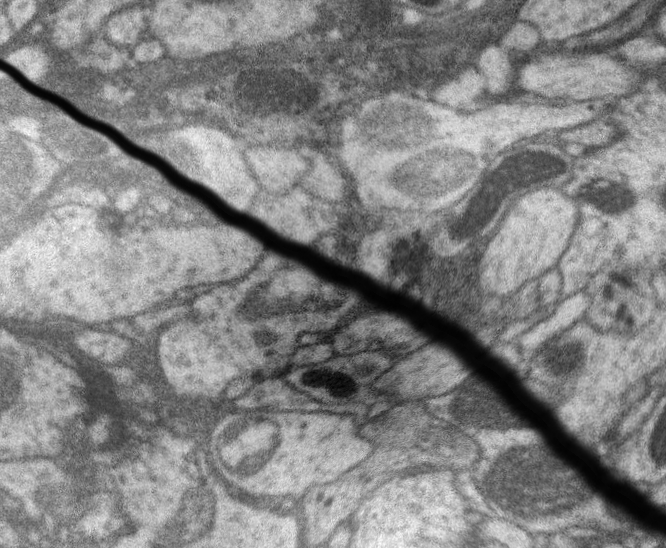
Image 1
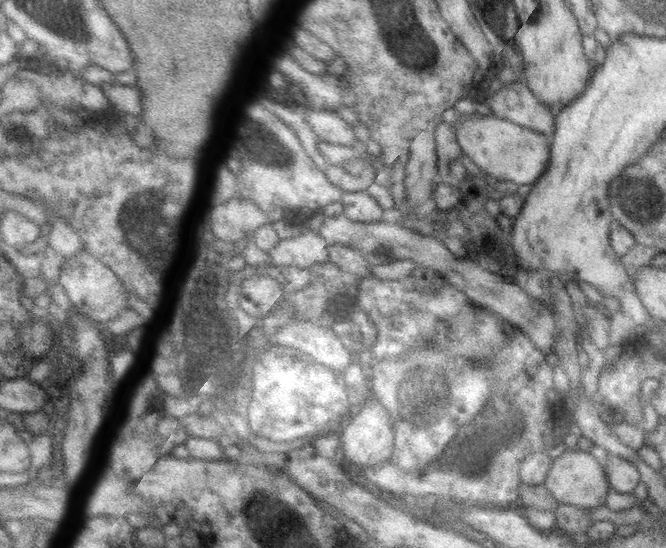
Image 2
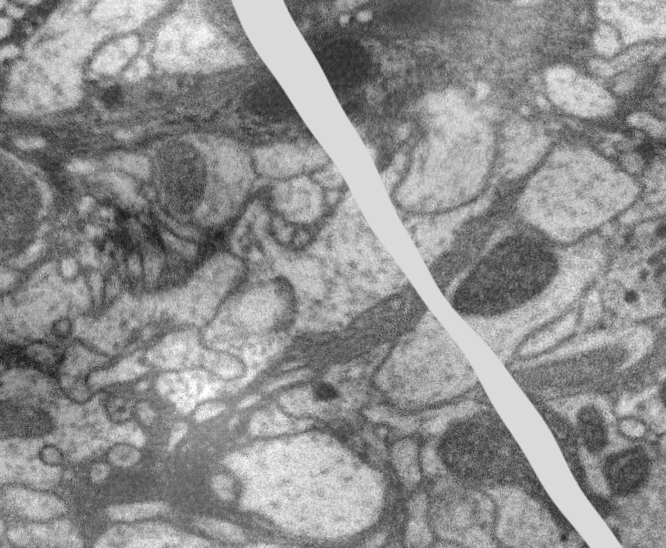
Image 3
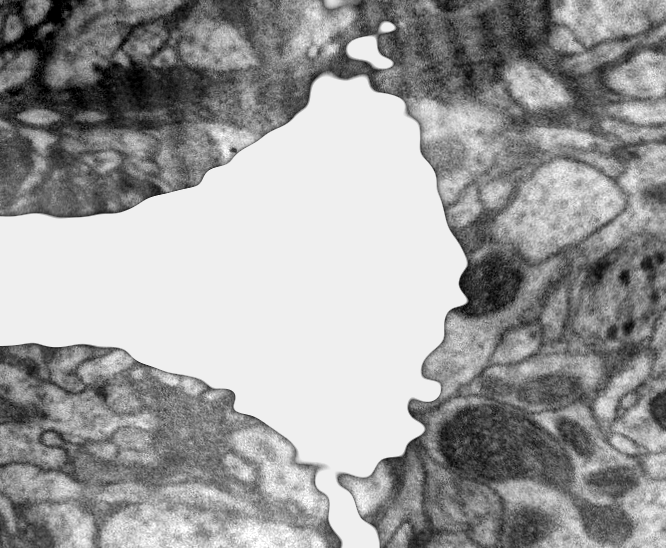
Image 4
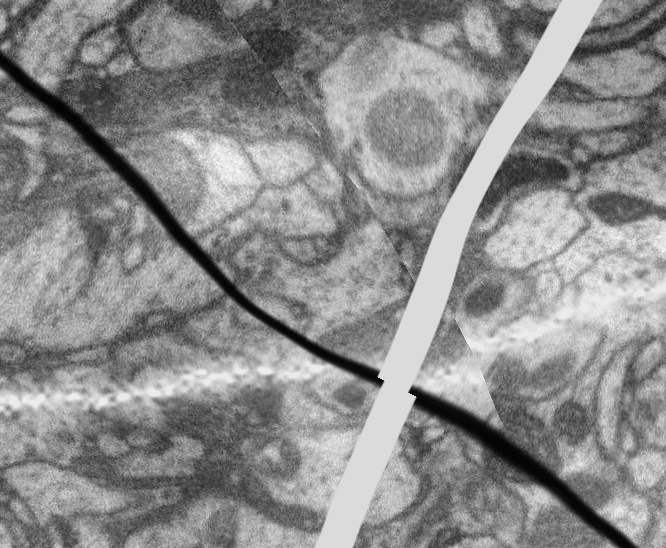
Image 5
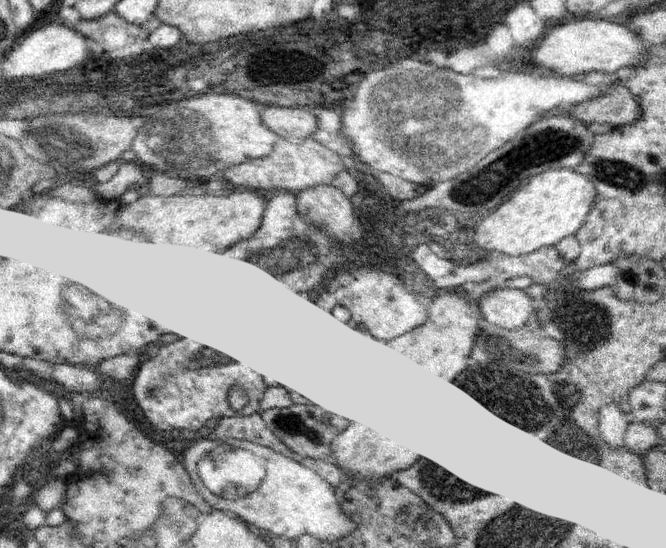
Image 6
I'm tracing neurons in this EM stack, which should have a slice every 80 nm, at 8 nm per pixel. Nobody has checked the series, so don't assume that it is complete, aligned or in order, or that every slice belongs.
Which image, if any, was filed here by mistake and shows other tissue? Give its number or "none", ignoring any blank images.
2

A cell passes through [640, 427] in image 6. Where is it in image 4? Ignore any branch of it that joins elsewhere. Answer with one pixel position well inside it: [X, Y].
[661, 465]

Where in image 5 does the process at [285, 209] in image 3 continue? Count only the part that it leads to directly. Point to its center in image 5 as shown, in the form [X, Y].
[301, 214]

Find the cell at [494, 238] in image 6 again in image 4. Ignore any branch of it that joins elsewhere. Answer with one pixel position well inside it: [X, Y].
[562, 202]

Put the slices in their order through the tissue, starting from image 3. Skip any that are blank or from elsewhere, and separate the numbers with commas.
3, 4, 5, 1, 6

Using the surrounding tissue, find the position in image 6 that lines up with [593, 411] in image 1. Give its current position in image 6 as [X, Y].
[618, 367]

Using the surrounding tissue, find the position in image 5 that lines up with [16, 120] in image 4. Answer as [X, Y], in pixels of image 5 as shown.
[4, 120]

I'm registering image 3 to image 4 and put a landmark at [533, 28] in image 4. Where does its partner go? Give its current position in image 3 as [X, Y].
[570, 23]

